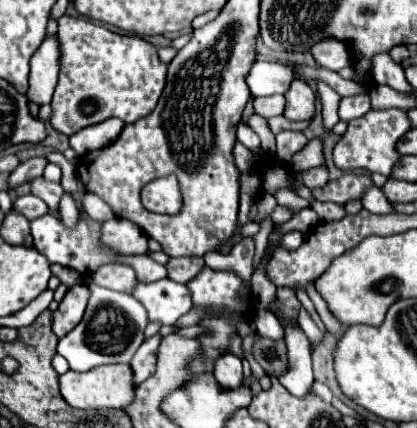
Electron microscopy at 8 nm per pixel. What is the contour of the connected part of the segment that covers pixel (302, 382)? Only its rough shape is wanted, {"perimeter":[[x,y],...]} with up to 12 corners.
{"perimeter":[[299,324],[285,328],[289,370],[279,382],[293,396],[311,390],[311,350]]}

